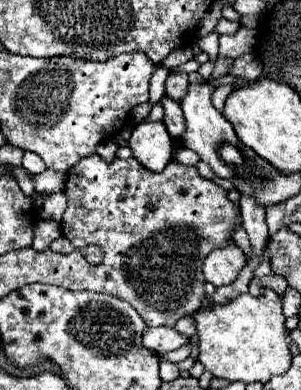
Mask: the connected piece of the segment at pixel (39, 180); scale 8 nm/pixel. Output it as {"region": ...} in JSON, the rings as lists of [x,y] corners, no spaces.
{"region":[[[45,169],[41,175],[31,175],[37,193],[59,193],[65,189],[65,173]]]}

